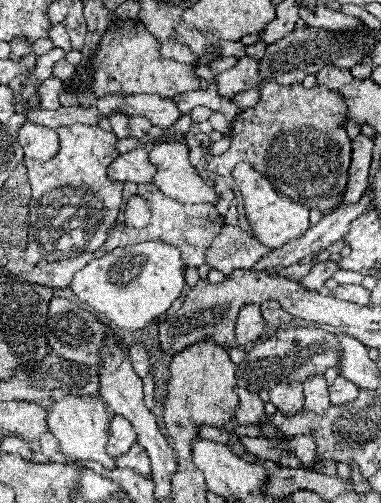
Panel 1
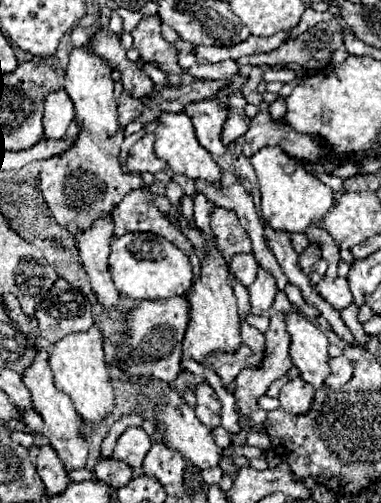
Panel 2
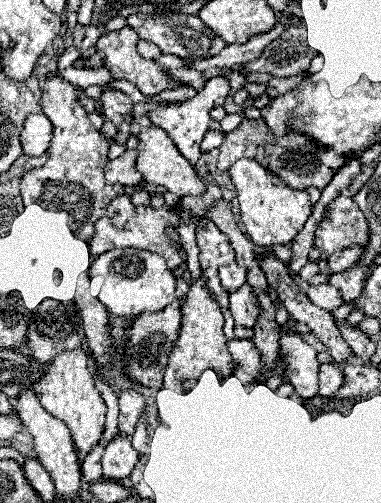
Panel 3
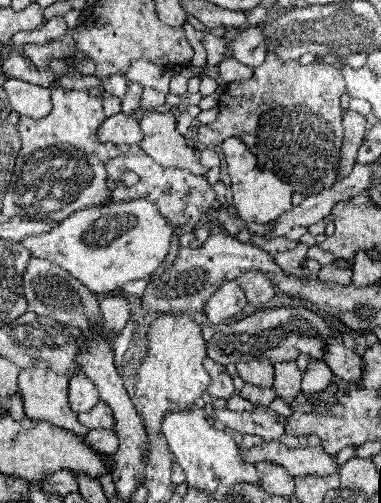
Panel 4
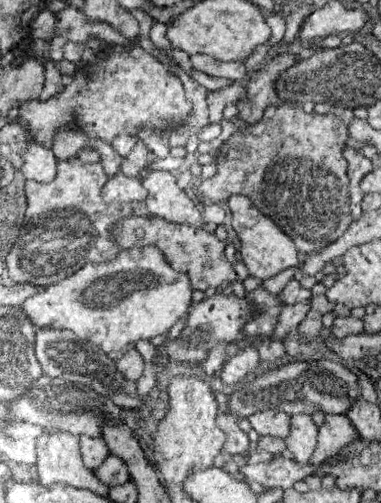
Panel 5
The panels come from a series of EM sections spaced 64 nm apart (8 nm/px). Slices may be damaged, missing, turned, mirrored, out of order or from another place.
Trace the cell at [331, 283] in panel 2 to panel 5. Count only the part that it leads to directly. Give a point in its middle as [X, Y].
[342, 326]

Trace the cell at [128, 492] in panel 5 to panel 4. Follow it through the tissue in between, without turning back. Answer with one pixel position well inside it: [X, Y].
[104, 440]

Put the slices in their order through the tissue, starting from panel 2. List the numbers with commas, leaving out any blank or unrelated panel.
2, 3, 1, 4, 5

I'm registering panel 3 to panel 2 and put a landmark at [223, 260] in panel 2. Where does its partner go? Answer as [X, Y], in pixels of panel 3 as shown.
[205, 271]

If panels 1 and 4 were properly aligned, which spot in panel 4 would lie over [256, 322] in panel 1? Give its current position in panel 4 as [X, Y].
[231, 295]

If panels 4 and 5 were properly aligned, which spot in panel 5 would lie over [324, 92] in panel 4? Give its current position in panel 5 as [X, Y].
[324, 141]

